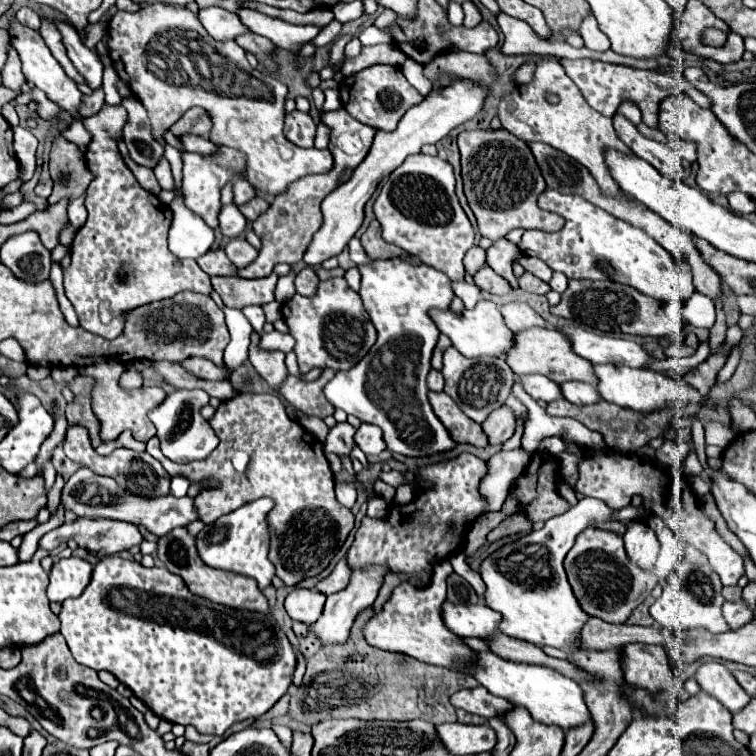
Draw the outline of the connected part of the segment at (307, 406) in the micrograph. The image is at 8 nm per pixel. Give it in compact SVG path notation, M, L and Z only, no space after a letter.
M287 375L287 379L277 387L277 393L297 411L323 419L327 415L333 415L335 409L323 395L325 383L325 377L317 381L303 381L295 375Z

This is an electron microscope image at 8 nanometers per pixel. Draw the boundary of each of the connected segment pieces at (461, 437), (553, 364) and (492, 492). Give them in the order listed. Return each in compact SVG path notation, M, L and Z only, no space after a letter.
M429 391L429 401L431 401L435 415L447 427L447 431L457 443L471 443L475 447L487 447L487 439L485 439L481 425L471 421L449 395L445 393L437 395L435 391Z
M531 327L517 331L513 335L513 347L505 355L507 365L511 367L513 373L539 373L549 377L555 383L565 383L565 381L585 381L593 385L593 365L587 359L581 359L579 355L573 355L569 341L557 331L557 329L541 329L541 327Z
M513 449L513 451L499 451L487 461L487 475L483 477L479 485L479 493L485 499L487 507L483 513L499 511L511 481L521 475L521 471L529 465L529 455L525 449Z

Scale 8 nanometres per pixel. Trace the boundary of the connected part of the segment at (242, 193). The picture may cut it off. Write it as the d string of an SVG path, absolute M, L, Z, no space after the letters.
M237 179L233 183L233 203L241 205L241 203L247 203L249 199L253 199L255 195L255 189L251 187L251 183L247 179Z

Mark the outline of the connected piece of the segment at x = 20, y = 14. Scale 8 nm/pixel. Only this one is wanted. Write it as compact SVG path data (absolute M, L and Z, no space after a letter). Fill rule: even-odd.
M21 7L17 11L17 19L21 19L21 23L25 23L31 29L39 29L39 25L41 25L41 17L33 9L29 9L29 7Z

